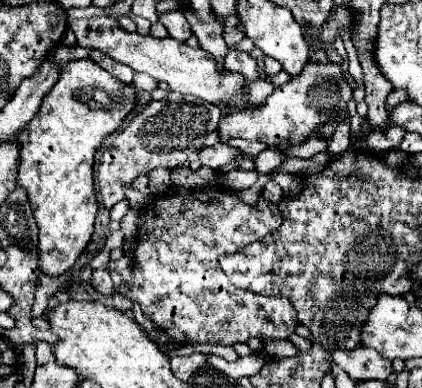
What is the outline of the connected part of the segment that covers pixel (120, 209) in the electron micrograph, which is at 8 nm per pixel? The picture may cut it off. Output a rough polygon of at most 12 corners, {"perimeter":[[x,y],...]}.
{"perimeter":[[128,200],[118,202],[110,210],[112,224],[118,224],[130,210]]}

